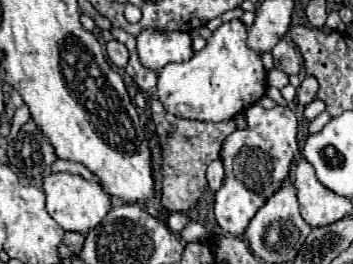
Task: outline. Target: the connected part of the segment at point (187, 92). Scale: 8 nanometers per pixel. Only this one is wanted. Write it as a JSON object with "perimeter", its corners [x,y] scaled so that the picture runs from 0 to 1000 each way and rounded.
{"perimeter":[[[680,76],[629,91],[584,182],[533,235],[476,242],[448,273],[442,356],[465,409],[510,447],[629,462],[725,394],[754,348],[754,273],[737,212],[697,174],[697,106]]]}

